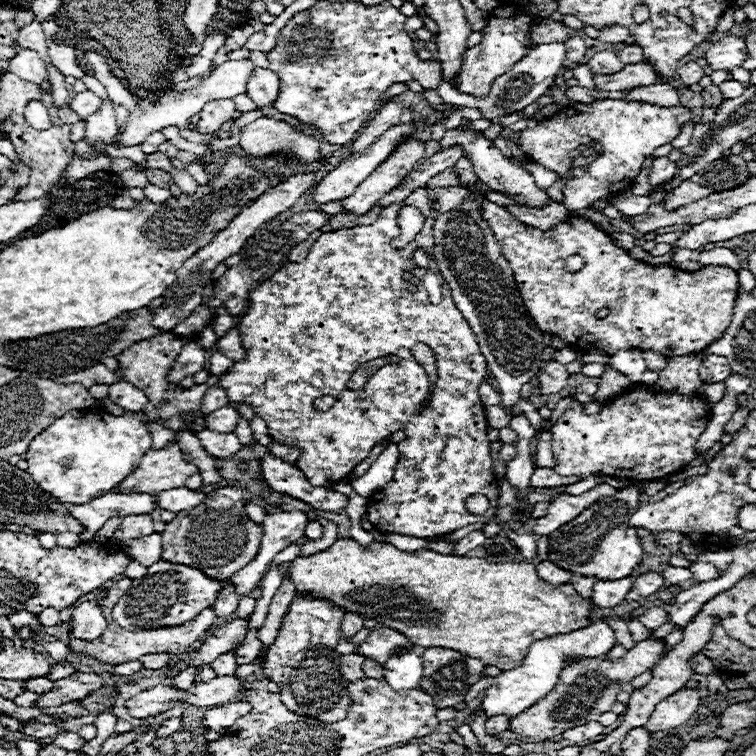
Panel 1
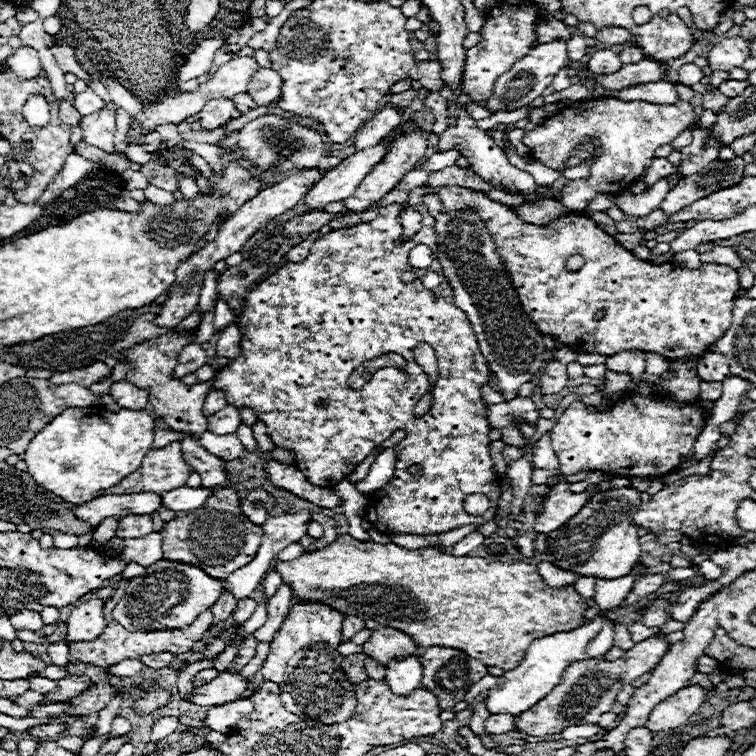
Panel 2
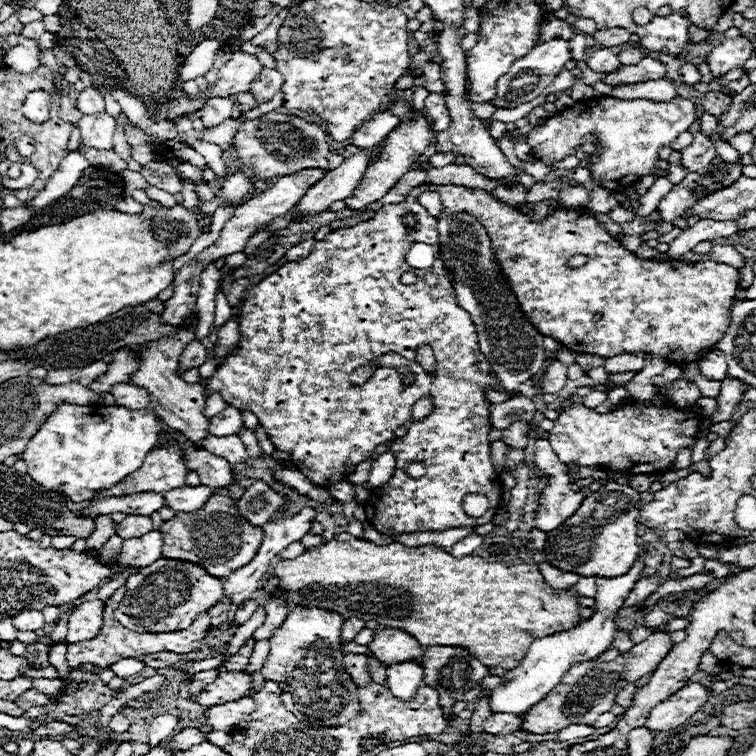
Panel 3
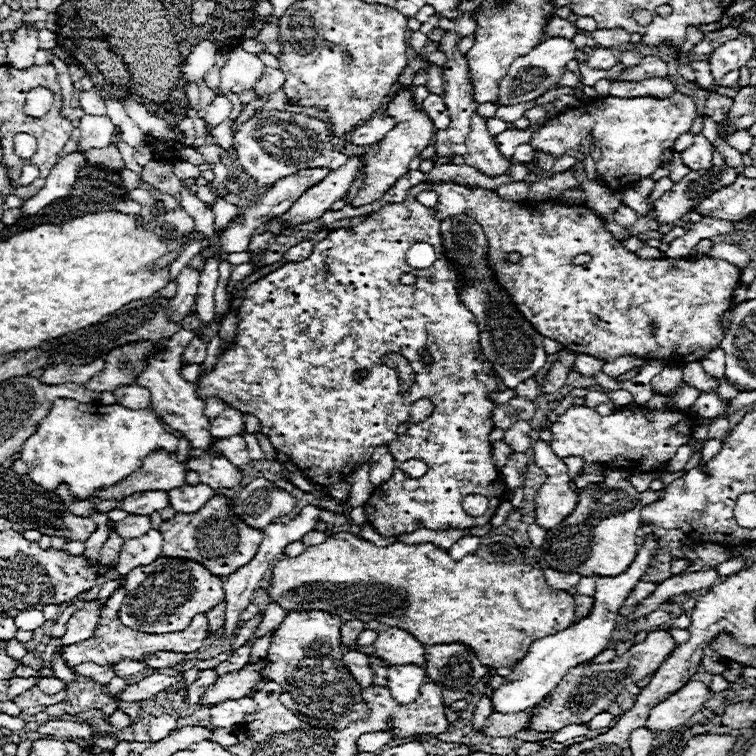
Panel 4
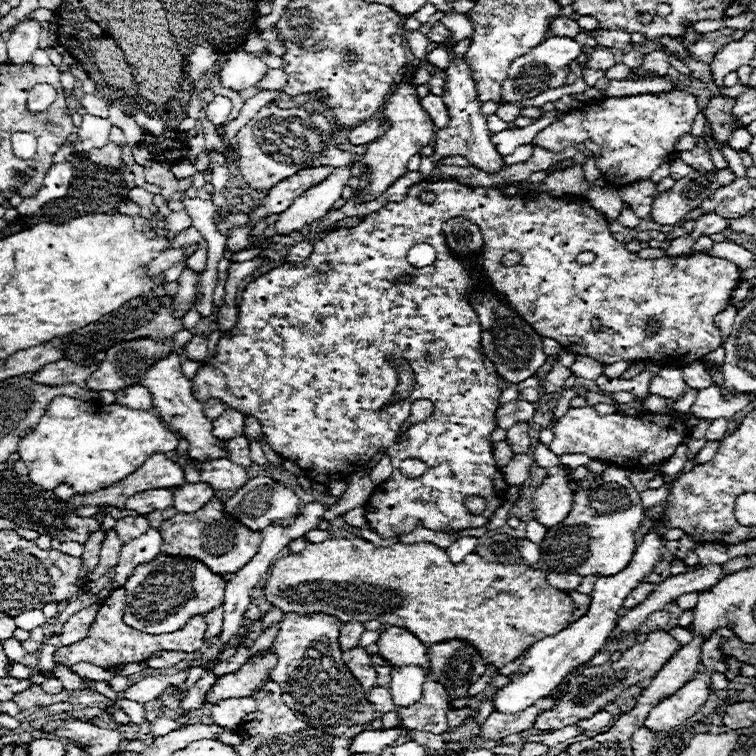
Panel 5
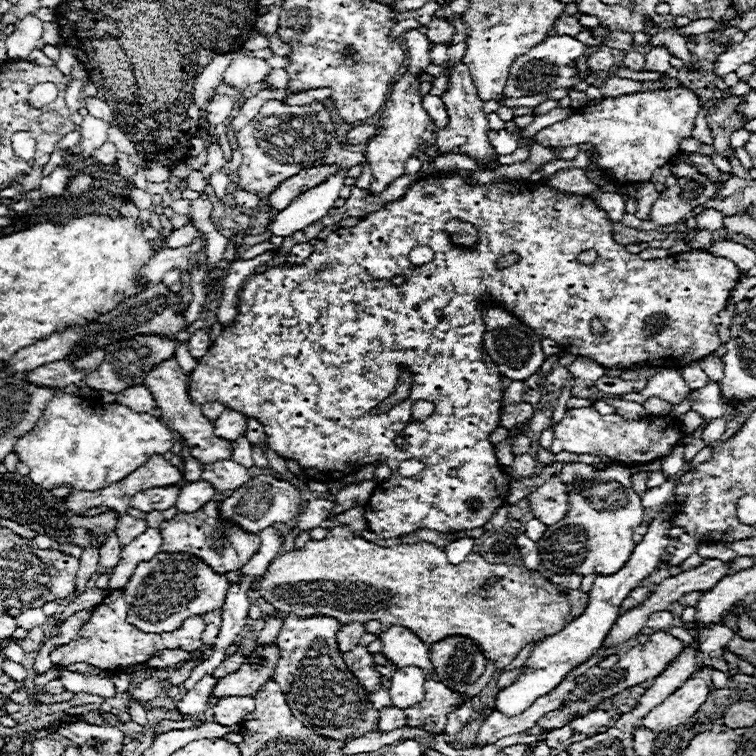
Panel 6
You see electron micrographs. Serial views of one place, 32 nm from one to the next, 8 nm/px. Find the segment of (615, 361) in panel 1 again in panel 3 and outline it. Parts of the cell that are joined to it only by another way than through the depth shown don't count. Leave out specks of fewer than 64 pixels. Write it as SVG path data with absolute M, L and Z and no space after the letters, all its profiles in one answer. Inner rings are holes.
M620 354L614 358L608 358L604 362L606 374L624 374L624 372L640 372L644 366L644 356L638 354Z

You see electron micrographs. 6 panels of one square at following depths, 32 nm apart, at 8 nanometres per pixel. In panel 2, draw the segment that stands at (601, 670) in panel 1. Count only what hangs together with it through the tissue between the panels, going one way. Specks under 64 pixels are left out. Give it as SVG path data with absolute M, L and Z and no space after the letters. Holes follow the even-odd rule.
M654 634L644 642L638 642L634 648L630 648L622 658L614 662L594 658L594 660L582 660L570 664L570 668L566 668L554 692L544 696L538 704L534 704L534 708L516 716L516 730L530 736L546 736L546 734L560 734L564 728L574 724L578 726L578 724L598 722L600 714L610 712L610 706L614 704L614 698L620 692L620 686L634 682L646 672L652 672L668 650L670 644L666 636Z

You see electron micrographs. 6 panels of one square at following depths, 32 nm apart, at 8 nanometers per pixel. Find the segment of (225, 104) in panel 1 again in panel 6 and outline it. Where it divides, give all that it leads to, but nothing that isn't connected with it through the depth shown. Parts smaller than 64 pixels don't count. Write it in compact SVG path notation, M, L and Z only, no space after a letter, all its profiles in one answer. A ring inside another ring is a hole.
M216 94L214 100L210 102L208 106L208 122L212 126L218 126L218 124L226 124L228 122L228 116L234 108L234 100L226 94Z

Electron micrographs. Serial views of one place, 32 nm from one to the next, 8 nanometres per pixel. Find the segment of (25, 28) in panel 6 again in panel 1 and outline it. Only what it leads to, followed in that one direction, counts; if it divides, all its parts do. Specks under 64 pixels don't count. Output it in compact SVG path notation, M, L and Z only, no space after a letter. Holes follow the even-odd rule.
M22 48L16 52L14 58L10 58L8 70L14 72L16 76L30 80L30 82L36 82L36 84L40 84L42 80L48 82L48 72L46 72L44 62L40 60L38 52L30 50L30 48Z

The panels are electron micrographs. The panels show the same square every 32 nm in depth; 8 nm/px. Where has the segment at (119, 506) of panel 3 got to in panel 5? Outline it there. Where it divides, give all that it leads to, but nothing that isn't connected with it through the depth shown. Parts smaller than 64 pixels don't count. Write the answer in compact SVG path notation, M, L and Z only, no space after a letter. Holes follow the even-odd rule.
M156 488L156 490L146 490L130 496L126 502L128 510L136 510L140 514L150 514L154 510L166 510L174 504L174 490L176 488Z

